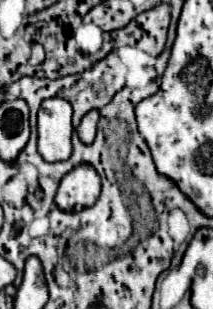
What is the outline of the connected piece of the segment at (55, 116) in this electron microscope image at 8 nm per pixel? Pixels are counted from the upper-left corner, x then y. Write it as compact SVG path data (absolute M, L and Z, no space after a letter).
M48 98L38 112L38 152L46 162L62 162L72 154L72 106L64 98Z

